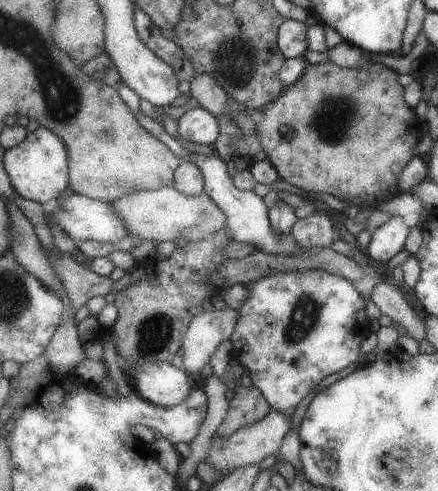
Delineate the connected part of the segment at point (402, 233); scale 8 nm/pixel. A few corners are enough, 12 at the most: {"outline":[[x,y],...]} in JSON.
{"outline":[[402,216],[378,227],[363,251],[386,264],[411,230]]}

